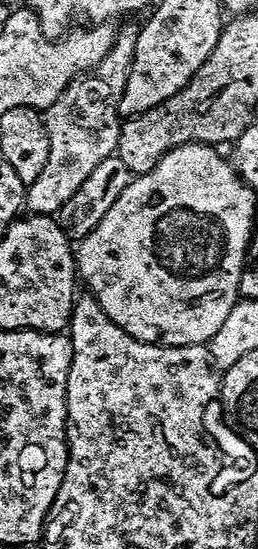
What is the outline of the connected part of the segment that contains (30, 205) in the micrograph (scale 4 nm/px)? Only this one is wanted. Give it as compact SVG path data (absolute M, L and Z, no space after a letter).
M135 25L121 29L110 52L102 56L99 64L73 80L62 96L58 96L58 100L43 111L46 136L50 136L50 157L46 159L38 180L27 183L24 210L28 214L59 215L62 204L78 192L86 176L90 176L102 160L115 155L122 121L120 101L122 92L126 92L126 80L130 80L137 33Z

